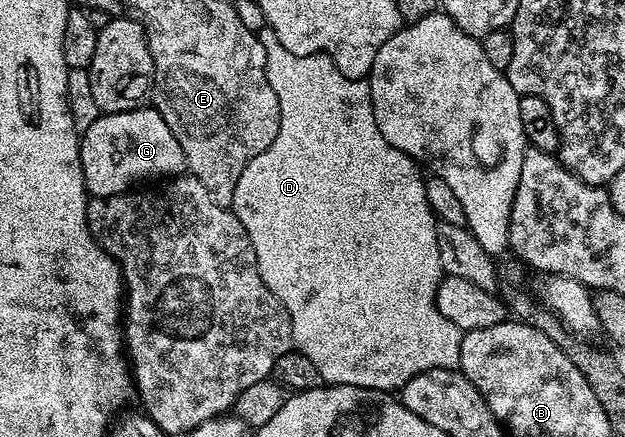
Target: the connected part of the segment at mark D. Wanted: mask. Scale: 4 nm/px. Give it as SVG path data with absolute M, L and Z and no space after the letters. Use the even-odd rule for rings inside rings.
M265 28L262 31L259 37L265 49L265 75L271 88L275 88L275 96L279 96L279 136L275 136L275 140L271 140L266 150L259 152L259 156L255 156L247 164L247 168L243 168L243 176L239 176L239 184L235 184L231 209L239 224L247 228L247 236L251 240L251 248L255 248L257 267L259 276L263 276L263 284L267 284L267 288L275 292L283 308L287 308L295 349L315 364L322 383L330 386L358 386L368 390L397 392L405 386L407 380L428 370L458 369L461 365L463 332L455 324L451 324L451 320L447 320L447 316L443 316L443 312L439 312L437 307L437 289L443 277L437 243L439 219L429 207L425 195L426 179L421 178L422 171L418 163L399 152L399 148L387 144L383 132L379 132L379 124L375 124L369 84L365 78L349 77L338 63L332 62L324 54L308 54L305 58L295 56L287 52L283 44L279 44L273 30Z

